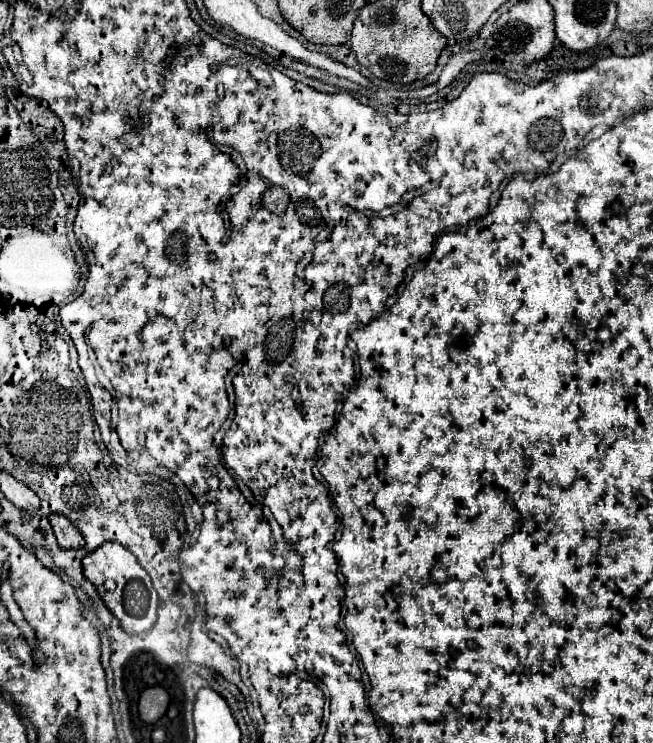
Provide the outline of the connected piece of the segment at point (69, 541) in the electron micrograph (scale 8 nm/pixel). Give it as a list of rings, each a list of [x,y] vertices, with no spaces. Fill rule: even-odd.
[[[50,514],[50,524],[56,532],[56,538],[58,538],[58,544],[64,546],[64,548],[80,548],[84,546],[84,538],[82,538],[82,532],[74,526],[74,522],[70,522],[66,516],[62,514]]]

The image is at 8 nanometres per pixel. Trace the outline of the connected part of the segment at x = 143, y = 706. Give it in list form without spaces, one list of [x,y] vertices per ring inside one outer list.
[[[150,686],[140,696],[140,718],[144,718],[144,722],[156,722],[156,718],[168,710],[168,704],[168,692],[162,686]]]

